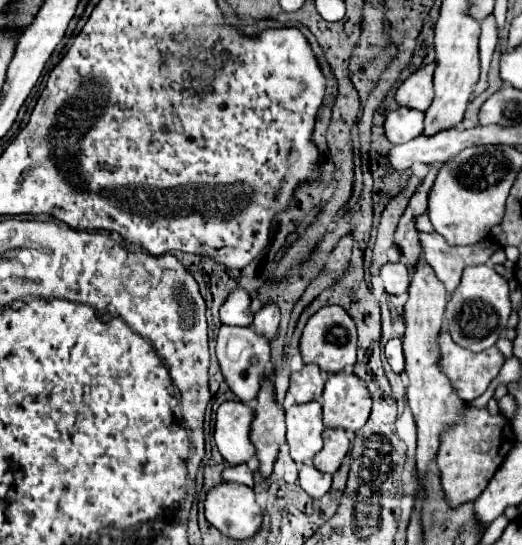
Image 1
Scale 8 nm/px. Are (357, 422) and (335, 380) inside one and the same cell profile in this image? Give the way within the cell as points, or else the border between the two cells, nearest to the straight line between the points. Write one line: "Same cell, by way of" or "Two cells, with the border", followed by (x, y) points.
Same cell, by way of (348, 409)

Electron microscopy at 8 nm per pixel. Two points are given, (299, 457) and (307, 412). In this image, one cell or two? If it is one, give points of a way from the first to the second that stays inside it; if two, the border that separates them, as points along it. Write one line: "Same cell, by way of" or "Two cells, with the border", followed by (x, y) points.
Same cell, by way of (302, 425)

